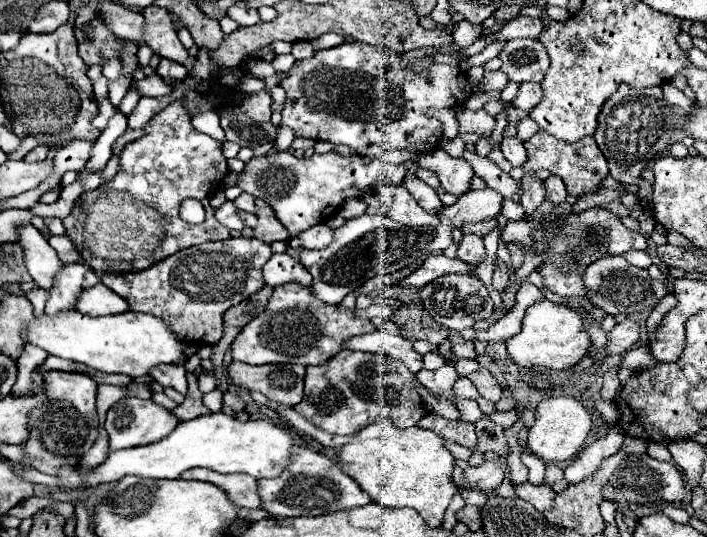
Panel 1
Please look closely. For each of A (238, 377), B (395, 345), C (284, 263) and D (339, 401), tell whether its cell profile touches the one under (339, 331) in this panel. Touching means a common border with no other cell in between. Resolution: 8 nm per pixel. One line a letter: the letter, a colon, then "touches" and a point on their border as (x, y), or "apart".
A: touches (270, 363)
B: touches (359, 335)
C: touches (292, 281)
D: touches (327, 361)

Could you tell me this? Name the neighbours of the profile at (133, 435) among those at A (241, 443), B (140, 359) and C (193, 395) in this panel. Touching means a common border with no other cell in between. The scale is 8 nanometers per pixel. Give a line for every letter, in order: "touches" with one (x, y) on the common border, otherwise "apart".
A: touches (144, 445)
B: apart
C: touches (174, 416)

